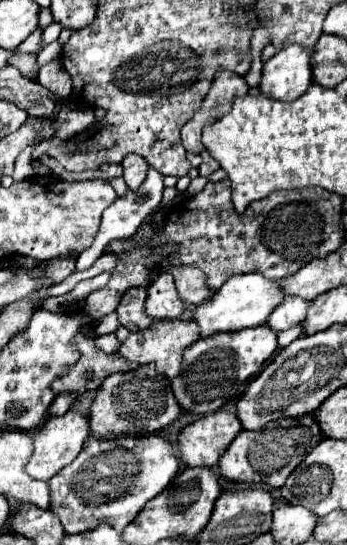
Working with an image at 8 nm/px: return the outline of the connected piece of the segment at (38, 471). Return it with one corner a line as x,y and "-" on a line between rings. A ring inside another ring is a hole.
68,411
62,417
48,417
44,421
44,425
38,429
38,433
34,435
34,453
28,459
24,471
38,481
48,481
50,477
54,477
62,467
70,465
74,461
74,457
80,453
82,443
88,437
88,417
76,413
76,411

